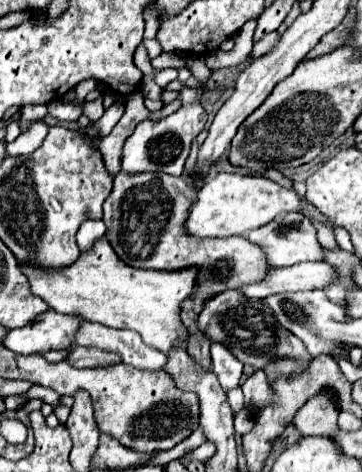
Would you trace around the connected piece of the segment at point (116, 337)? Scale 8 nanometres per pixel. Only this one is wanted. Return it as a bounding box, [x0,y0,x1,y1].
[74,322,166,370]

